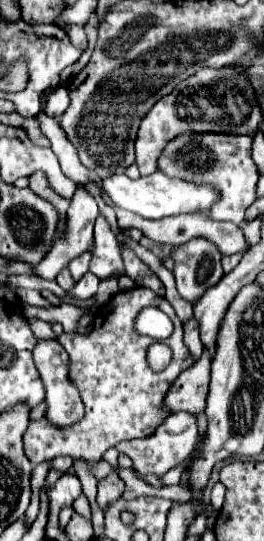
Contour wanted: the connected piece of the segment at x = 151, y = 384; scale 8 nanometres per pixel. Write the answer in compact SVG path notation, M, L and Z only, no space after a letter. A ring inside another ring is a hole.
M134 287L130 291L116 293L108 303L110 305L104 309L110 309L110 313L96 313L90 333L62 333L58 337L70 355L72 381L80 389L82 401L86 405L86 415L80 423L64 427L64 431L58 431L46 419L30 423L24 433L24 451L32 465L58 455L70 455L86 463L98 463L102 455L118 441L152 435L166 417L166 413L160 409L164 393L178 377L178 373L194 363L186 345L182 343L182 323L164 297L158 297L146 287ZM148 305L168 309L168 317L174 323L174 333L166 339L166 345L174 355L162 373L154 373L146 363L146 351L154 339L142 337L132 329L136 313Z

